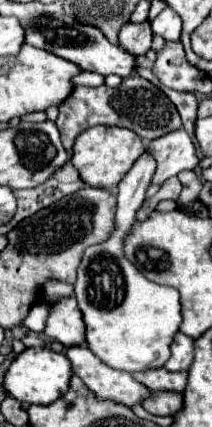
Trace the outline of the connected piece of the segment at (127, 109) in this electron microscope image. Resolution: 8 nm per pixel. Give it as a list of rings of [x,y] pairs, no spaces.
[[[129,76],[117,88],[77,86],[73,94],[59,106],[59,116],[55,120],[55,126],[61,132],[61,142],[67,152],[73,150],[75,138],[81,132],[85,132],[91,126],[99,126],[99,124],[129,128],[137,132],[145,142],[151,142],[167,132],[181,128],[181,118],[179,118],[175,104],[165,96],[165,92],[161,92],[155,84],[151,84],[149,80],[141,76]]]

